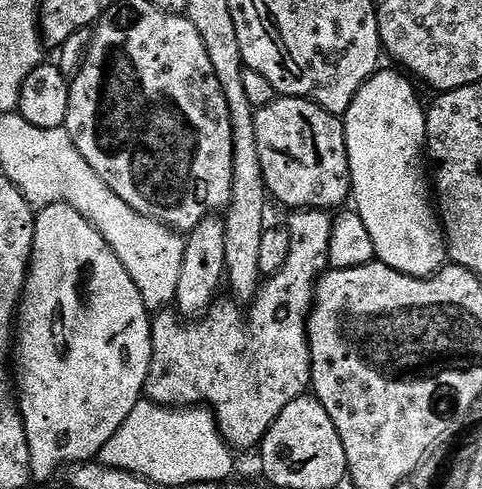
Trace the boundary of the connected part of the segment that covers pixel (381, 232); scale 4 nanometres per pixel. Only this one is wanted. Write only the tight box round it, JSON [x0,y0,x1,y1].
[343,69,447,277]

